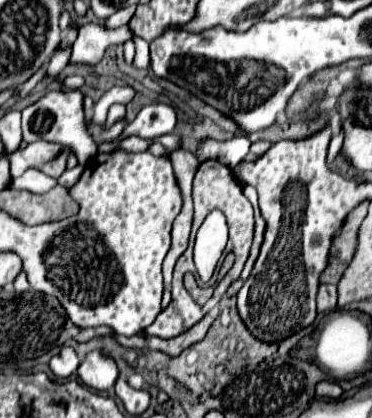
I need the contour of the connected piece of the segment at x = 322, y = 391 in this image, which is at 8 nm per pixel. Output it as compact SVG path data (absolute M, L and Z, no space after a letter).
M319 381L315 391L317 391L317 397L327 397L327 399L341 397L341 387L335 381Z

